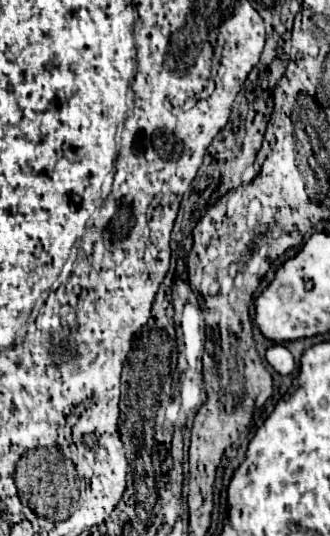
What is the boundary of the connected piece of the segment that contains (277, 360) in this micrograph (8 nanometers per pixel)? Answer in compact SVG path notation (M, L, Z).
M274 345L266 351L266 361L280 373L280 375L290 375L296 369L292 353L284 345Z

